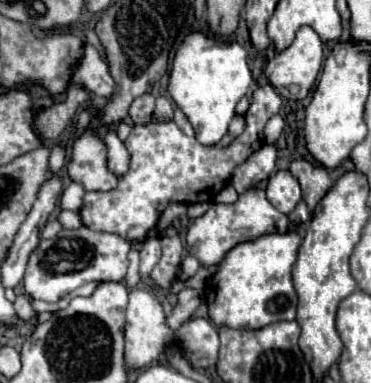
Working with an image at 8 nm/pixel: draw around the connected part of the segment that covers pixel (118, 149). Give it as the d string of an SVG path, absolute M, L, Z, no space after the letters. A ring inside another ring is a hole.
M109 129L105 135L105 145L107 145L107 167L113 175L121 177L129 169L129 151L125 149L123 141L119 141L115 129Z

